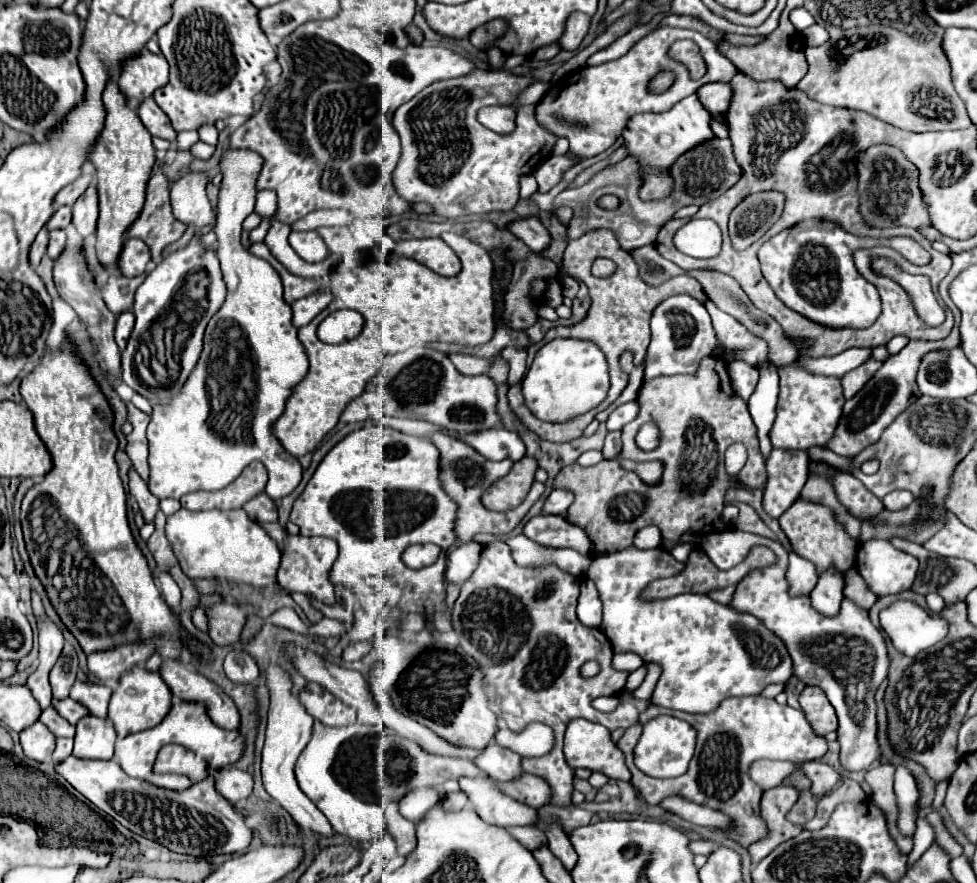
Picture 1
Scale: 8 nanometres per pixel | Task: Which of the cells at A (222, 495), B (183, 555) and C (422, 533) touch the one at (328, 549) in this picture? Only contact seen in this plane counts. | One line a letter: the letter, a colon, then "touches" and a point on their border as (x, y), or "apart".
A: apart
B: touches (277, 547)
C: touches (337, 552)

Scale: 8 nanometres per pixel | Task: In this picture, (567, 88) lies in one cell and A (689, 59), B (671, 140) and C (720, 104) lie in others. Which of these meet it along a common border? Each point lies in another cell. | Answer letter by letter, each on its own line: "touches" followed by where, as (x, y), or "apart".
A: touches (682, 61)
B: touches (655, 112)
C: touches (712, 82)

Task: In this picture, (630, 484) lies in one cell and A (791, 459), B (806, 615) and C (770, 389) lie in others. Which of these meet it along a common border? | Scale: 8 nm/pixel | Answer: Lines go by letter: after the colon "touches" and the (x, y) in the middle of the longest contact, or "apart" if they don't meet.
A: touches (766, 474)
B: touches (715, 532)
C: touches (757, 430)

